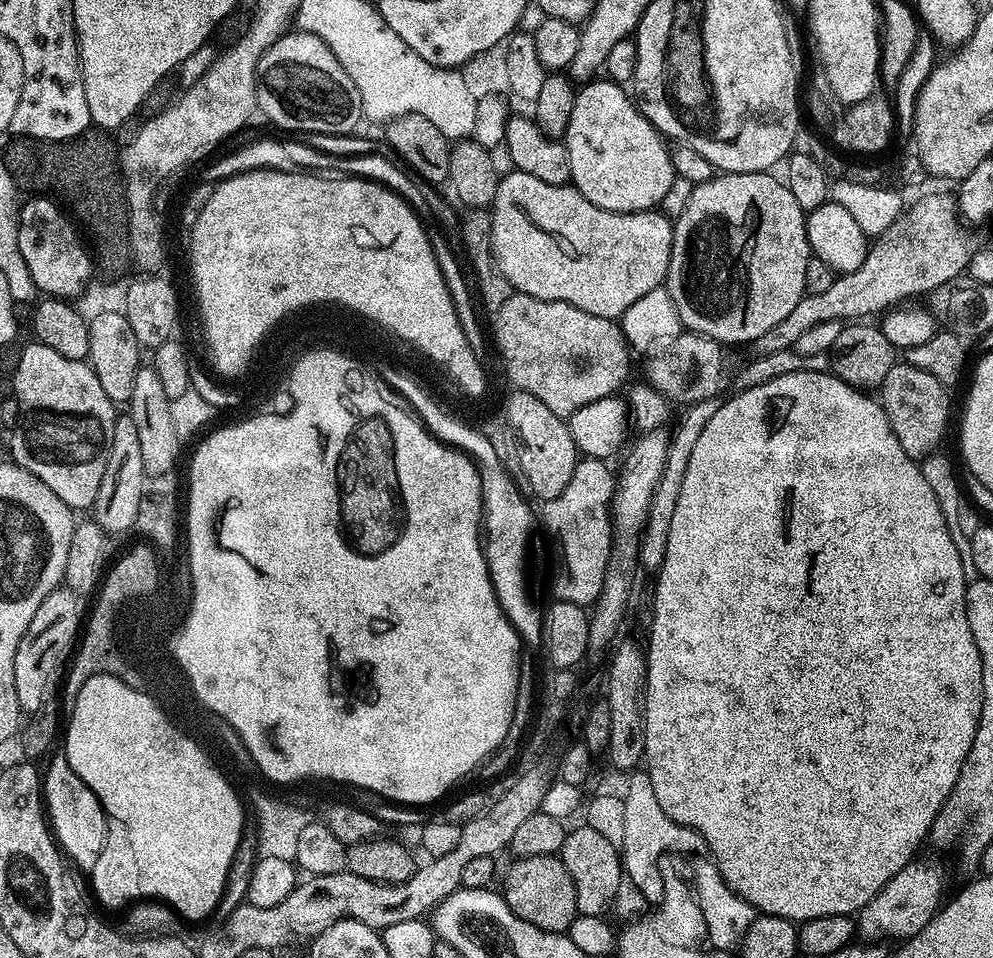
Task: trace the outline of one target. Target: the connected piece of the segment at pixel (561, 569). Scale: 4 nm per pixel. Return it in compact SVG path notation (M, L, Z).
M577 459L574 474L558 498L543 501L544 528L552 539L552 596L587 609L602 594L608 559L612 553L610 505L617 477L602 460Z

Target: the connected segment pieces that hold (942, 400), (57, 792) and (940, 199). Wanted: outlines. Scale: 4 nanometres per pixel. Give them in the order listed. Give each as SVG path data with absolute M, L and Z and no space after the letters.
M907 362L893 364L890 374L880 383L878 403L890 422L890 430L894 430L894 438L898 438L911 460L923 461L939 449L936 447L944 440L948 415L952 412L948 396L949 389L940 384L934 374L926 374L926 370L918 370L918 366Z
M63 752L53 753L49 762L50 764L42 776L42 794L49 825L61 851L70 860L72 858L76 865L84 869L84 872L90 872L106 850L104 844L108 815L97 795L78 778L78 774L69 764L67 755Z
M936 192L933 196L922 197L917 204L909 203L900 213L899 218L890 226L890 230L886 230L871 241L866 258L856 272L837 275L834 286L830 286L830 290L826 290L822 294L803 296L798 302L798 306L794 306L794 310L790 310L790 314L786 314L786 318L782 318L782 322L778 322L778 326L766 330L766 334L762 334L754 341L755 355L759 357L795 349L802 334L805 334L811 327L818 326L819 323L834 322L835 320L860 322L865 318L876 318L887 313L890 306L903 305L905 302L911 301L908 300L911 296L921 295L920 297L923 297L938 286L965 275L974 251L974 243L972 244L967 230L960 225L960 222L962 223L962 216L958 211L958 200L955 195L947 196L944 192Z

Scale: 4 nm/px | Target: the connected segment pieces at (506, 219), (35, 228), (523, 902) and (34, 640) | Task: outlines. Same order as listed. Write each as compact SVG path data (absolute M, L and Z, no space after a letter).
M515 170L501 175L500 185L496 196L492 199L490 211L492 214L492 253L496 265L500 268L500 275L512 283L513 289L525 292L527 296L542 298L543 300L561 300L570 306L578 306L578 310L586 310L586 314L594 314L598 318L616 320L624 315L628 307L633 306L638 298L661 287L667 281L670 266L670 250L672 249L673 221L659 210L647 212L611 212L594 206L594 202L587 200L574 186L563 184L547 184L542 178L534 178L534 174L526 174Z
M36 196L23 201L16 217L18 230L18 250L22 254L22 262L26 262L26 270L30 270L30 278L34 278L36 291L52 298L69 298L80 288L80 280L88 276L88 260L84 260L84 251L76 244L76 235L72 228L64 224L65 219L58 206L46 196Z
M550 855L517 857L506 874L502 895L516 917L547 932L565 933L576 919L577 898L573 880L560 858Z
M61 586L47 596L42 606L38 606L34 618L30 618L30 626L26 626L26 634L22 634L14 654L14 690L18 694L21 713L39 714L45 711L47 704L44 703L57 695L58 685L82 632L80 604L70 589Z

